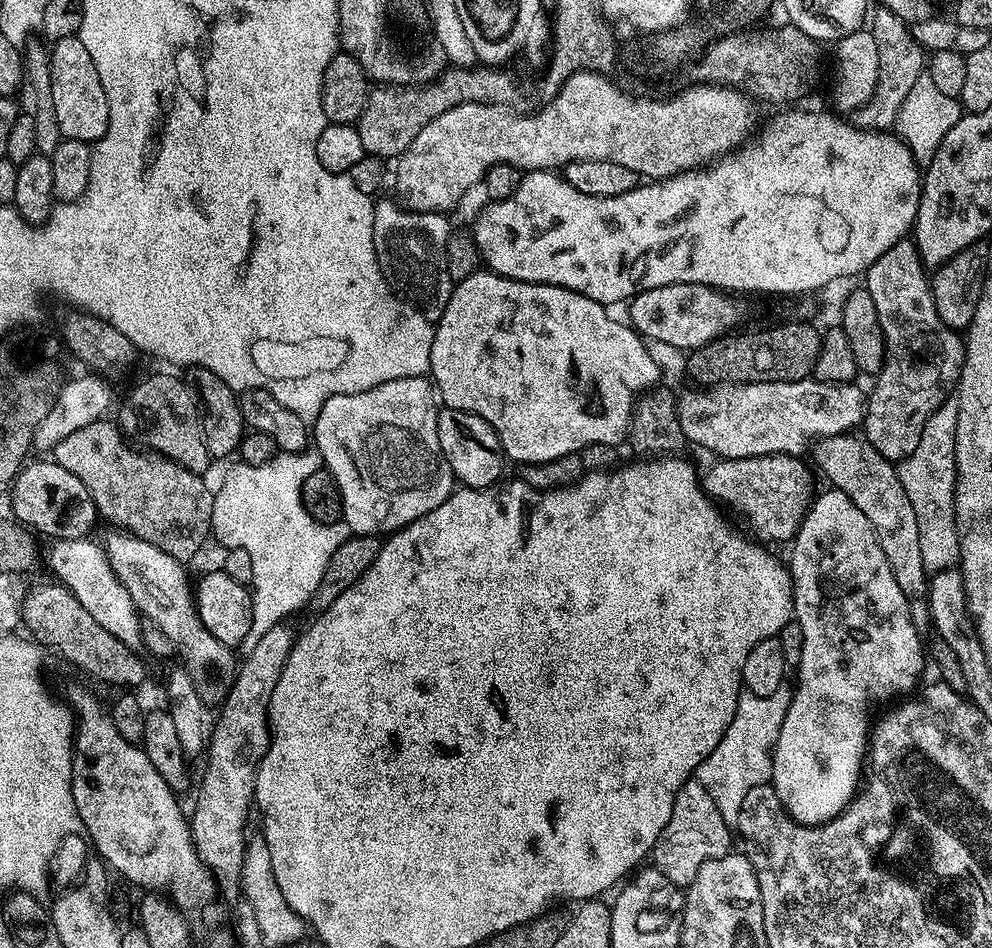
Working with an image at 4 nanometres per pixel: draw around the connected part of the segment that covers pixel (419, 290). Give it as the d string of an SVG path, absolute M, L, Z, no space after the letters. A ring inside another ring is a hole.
M395 199L380 200L373 203L374 210L374 250L376 261L382 270L384 279L407 303L414 305L419 312L433 322L442 318L442 310L446 310L446 302L450 302L454 282L446 266L446 246L450 235L448 216L442 212L411 212L409 208L401 206Z

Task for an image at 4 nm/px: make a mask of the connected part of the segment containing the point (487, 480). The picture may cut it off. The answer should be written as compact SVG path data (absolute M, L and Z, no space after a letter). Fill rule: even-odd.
M441 407L438 411L438 446L442 446L442 454L446 462L450 462L450 470L453 477L466 488L490 488L501 479L506 465L504 448L500 445L500 439L490 422L483 420L478 414L466 410L454 410Z

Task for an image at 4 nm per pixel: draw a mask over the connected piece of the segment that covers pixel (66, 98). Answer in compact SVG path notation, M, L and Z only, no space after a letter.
M79 35L62 38L51 45L50 82L61 137L85 142L101 140L106 134L110 106L106 102L106 90L102 90L102 78L98 78L98 70L94 67L94 58L90 58L86 46L82 46Z

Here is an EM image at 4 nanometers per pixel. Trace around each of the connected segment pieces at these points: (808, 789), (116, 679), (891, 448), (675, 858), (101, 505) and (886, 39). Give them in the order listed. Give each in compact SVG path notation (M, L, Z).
M829 487L827 491L822 493L821 496L819 493L813 499L808 511L804 514L804 521L800 524L800 528L790 544L790 547L792 547L790 571L792 574L794 618L801 624L804 641L802 642L801 662L796 672L798 674L796 680L794 679L790 710L786 710L786 722L782 722L782 730L778 734L778 742L772 752L772 778L770 783L773 790L778 794L782 806L786 806L788 814L793 816L799 824L825 824L851 804L862 783L862 773L866 763L870 735L868 711L875 704L880 704L883 700L890 699L891 696L901 695L900 697L903 697L905 694L911 693L921 683L920 671L924 668L924 660L926 664L926 648L922 643L921 633L917 632L912 621L912 615L908 609L910 602L902 594L898 582L894 582L889 563L886 562L886 555L882 554L882 547L878 544L878 537L876 537L870 522L866 520L865 515L862 514L861 510L858 510L858 507L854 506L854 502L842 490Z
M59 582L44 584L41 588L33 587L24 598L23 623L28 624L31 639L37 644L57 652L68 664L81 668L88 676L102 680L106 684L125 684L125 689L132 690L148 676L144 665L145 657L135 648L128 648L126 642L120 642L110 630L106 630L74 598L70 589Z
M905 238L890 246L890 250L886 250L886 254L878 258L878 262L868 267L866 279L866 287L870 298L874 298L874 306L878 309L878 322L884 335L884 365L875 373L876 385L873 386L872 392L870 388L870 395L866 400L862 436L882 458L899 462L914 454L918 438L922 438L922 430L930 414L943 408L959 385L964 365L965 341L957 329L947 328L942 318L938 318L929 273L920 261L916 245L911 239Z
M693 778L678 790L670 822L666 822L666 830L662 830L650 856L655 867L659 868L662 874L666 874L670 882L687 886L692 883L707 860L722 858L733 851L732 836L734 840L733 829L722 818L715 798L700 785L699 780Z
M95 420L90 426L82 426L82 430L74 430L74 434L62 438L54 450L56 464L66 466L70 474L82 481L103 519L105 516L119 529L164 550L171 558L189 562L210 540L213 489L208 489L201 473L191 472L165 456L133 446L110 420Z
M883 6L877 8L877 12L873 11L870 16L870 24L872 20L870 31L878 46L878 62L880 63L877 88L868 102L851 113L850 120L857 128L888 130L895 125L898 110L902 110L902 102L906 102L906 94L910 94L914 82L918 82L918 78L925 75L926 53L924 49L916 45L909 25L899 20L888 8Z

